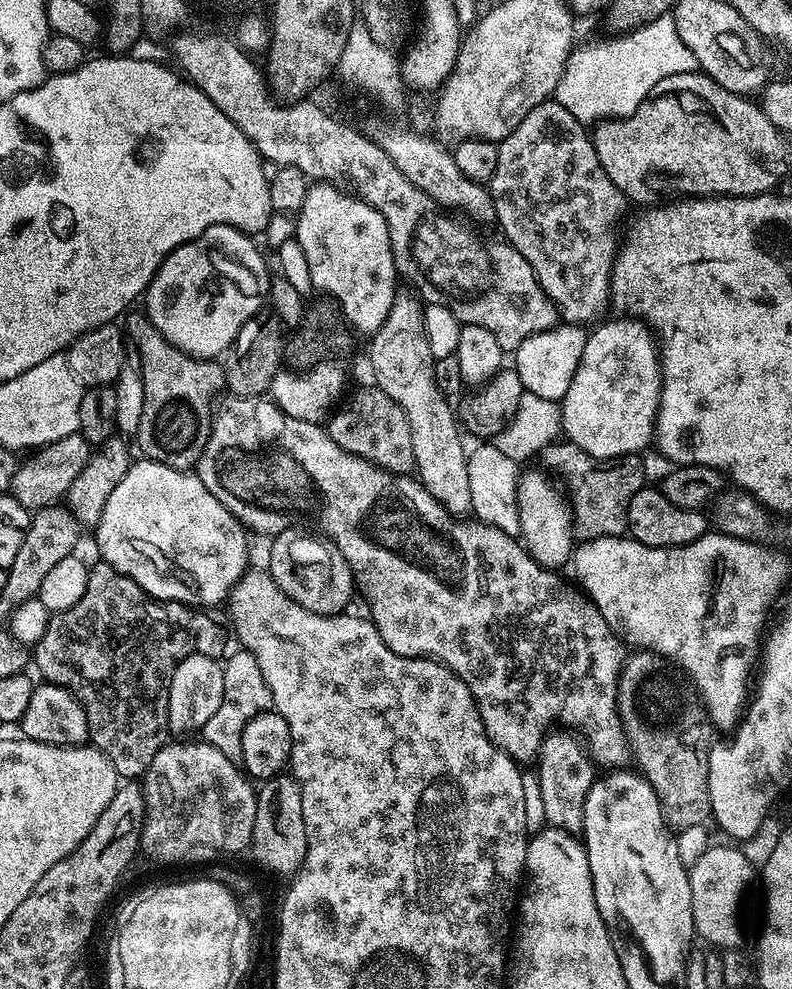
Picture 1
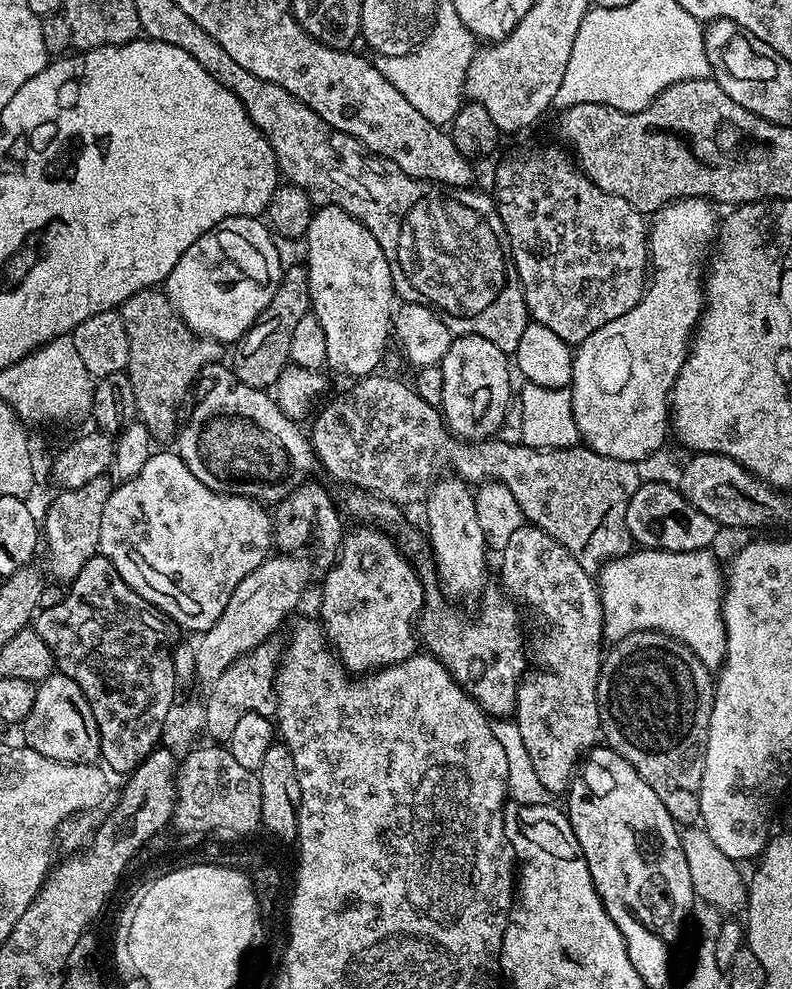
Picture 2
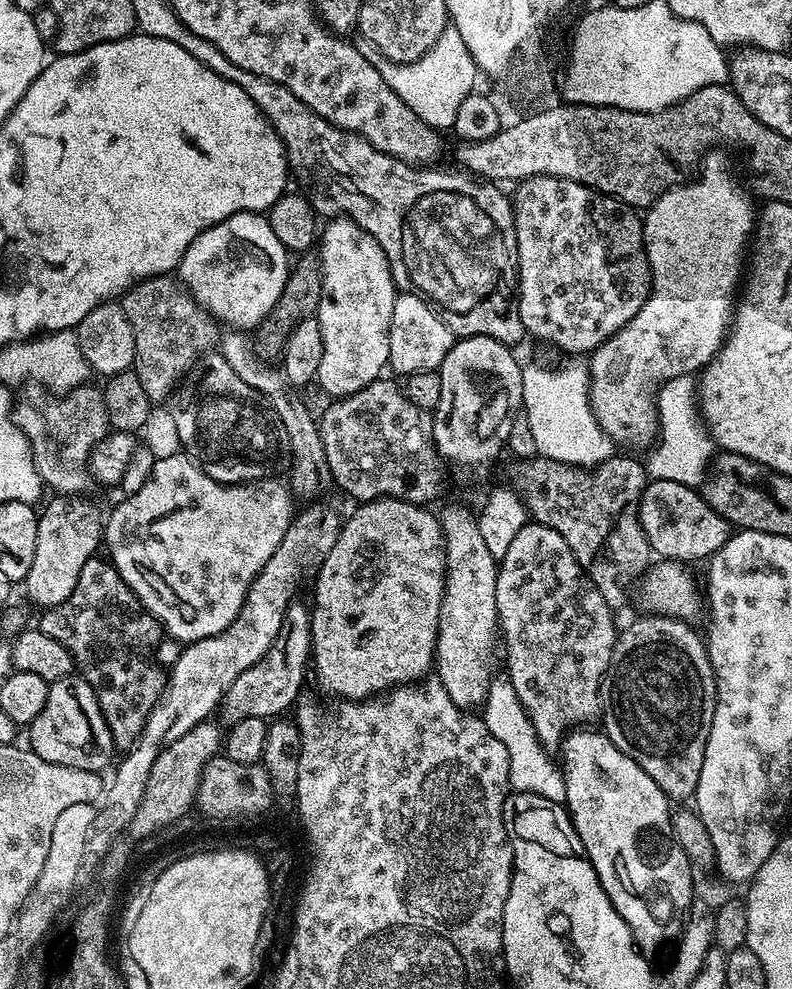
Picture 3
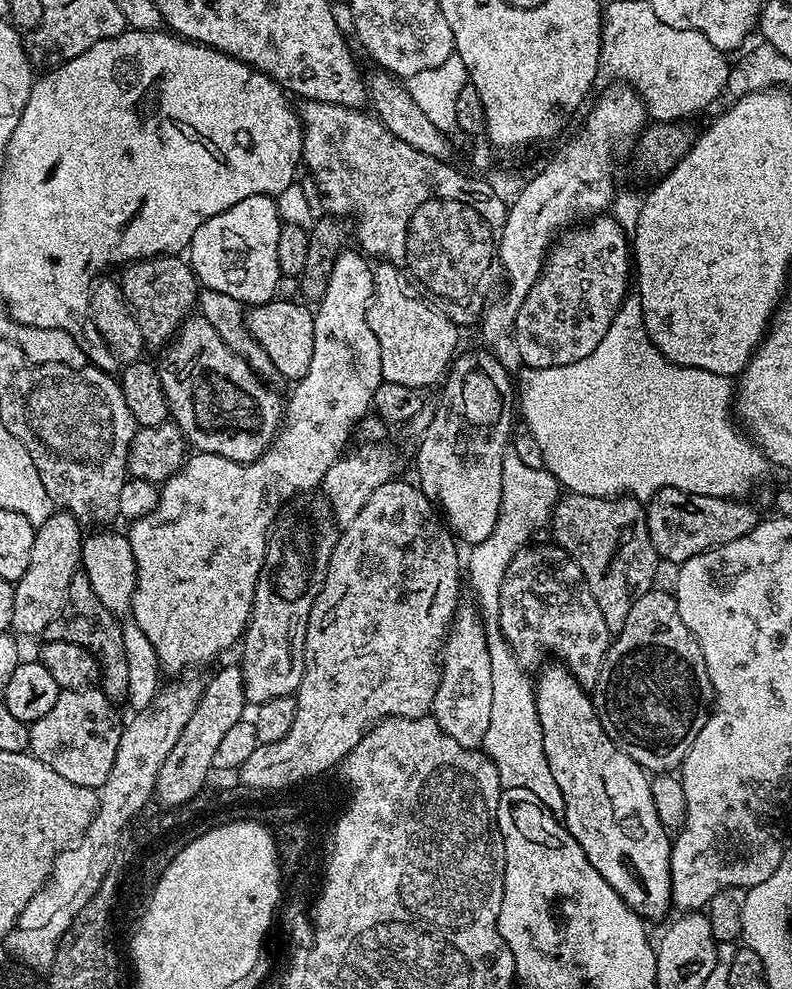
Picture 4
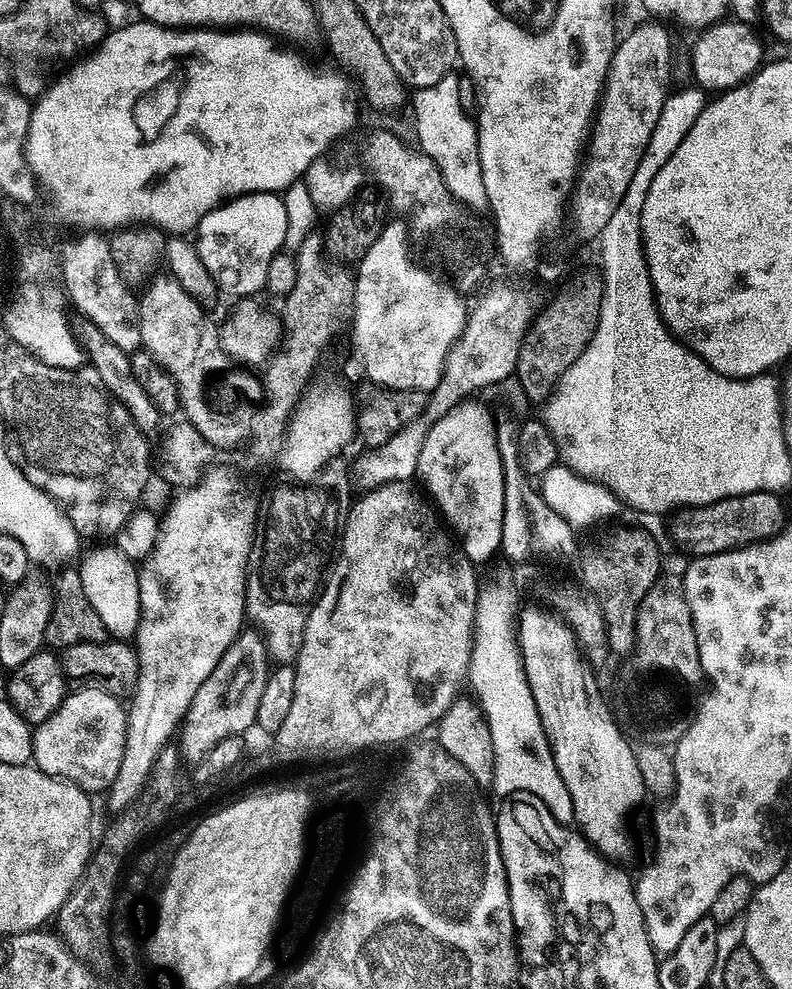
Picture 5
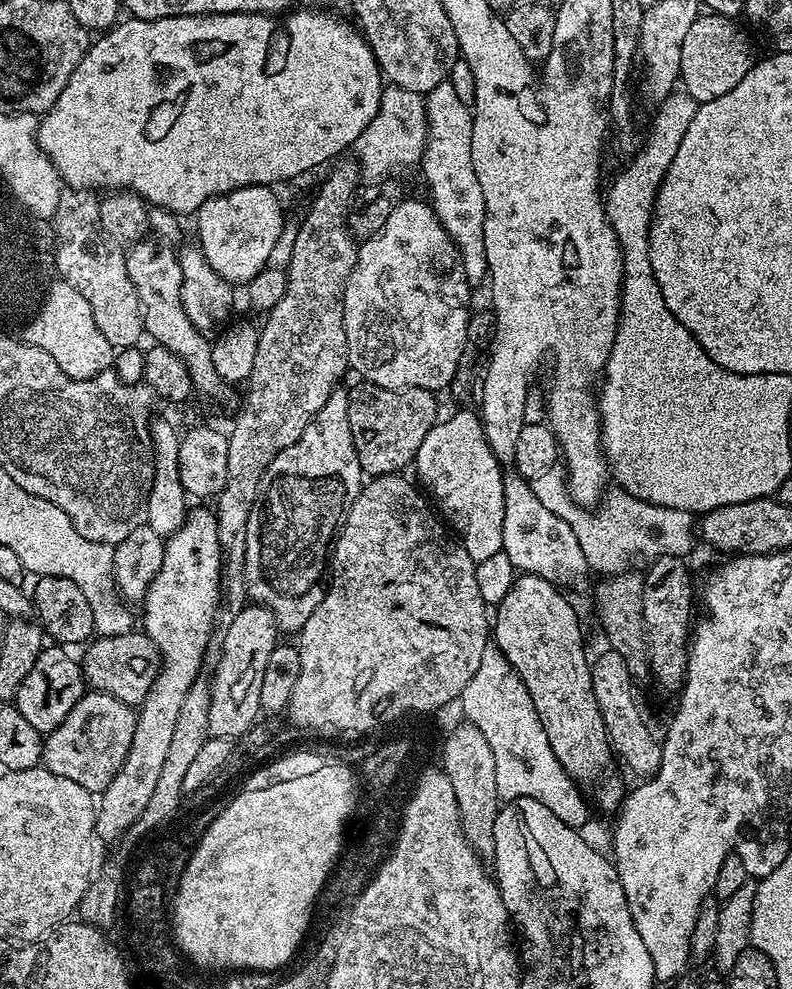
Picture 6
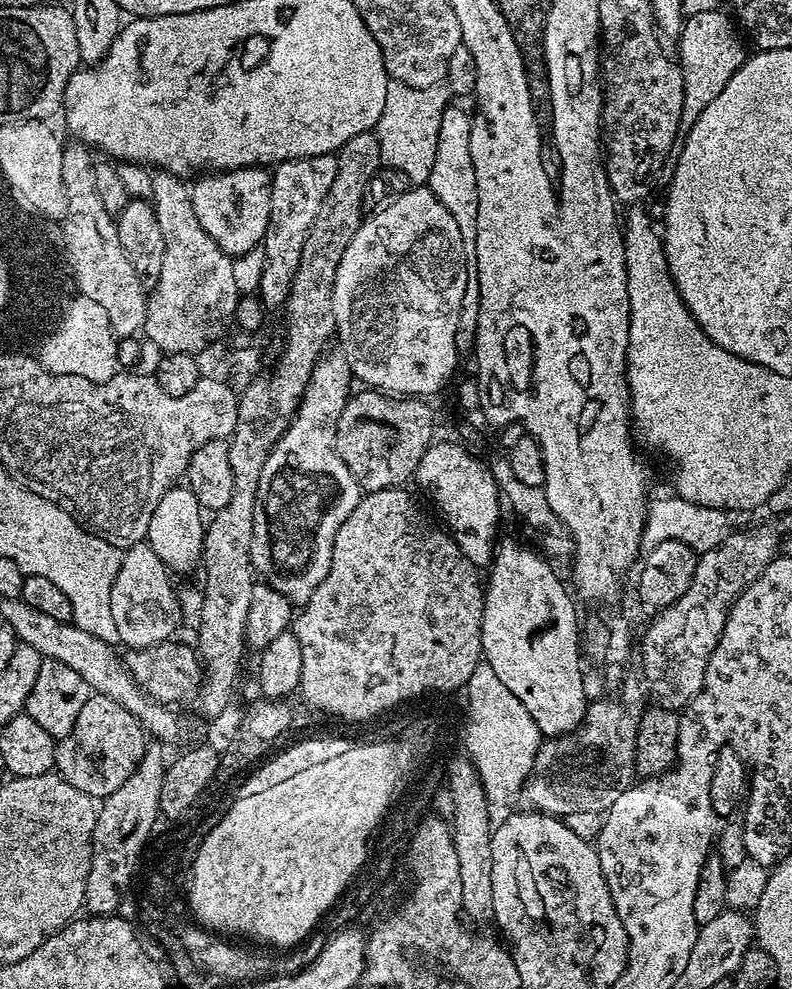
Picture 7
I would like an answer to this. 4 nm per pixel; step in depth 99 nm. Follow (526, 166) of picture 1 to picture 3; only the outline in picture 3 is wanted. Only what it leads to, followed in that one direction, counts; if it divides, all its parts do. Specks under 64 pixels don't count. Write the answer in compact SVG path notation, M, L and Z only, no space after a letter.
M531 176L528 180L521 180L515 185L514 215L516 218L516 262L518 265L518 303L520 306L520 317L525 333L529 337L537 336L564 352L585 352L591 354L608 341L618 330L622 330L642 310L646 298L652 293L652 271L648 255L644 249L644 230L641 217L637 209L621 200L615 200L613 196L606 196L579 184L577 180L563 180L557 176Z

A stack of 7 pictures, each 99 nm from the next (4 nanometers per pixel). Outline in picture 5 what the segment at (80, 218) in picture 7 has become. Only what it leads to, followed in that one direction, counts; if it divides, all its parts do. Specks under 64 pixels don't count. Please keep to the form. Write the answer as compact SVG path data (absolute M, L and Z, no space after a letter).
M89 234L83 243L76 246L68 264L68 274L62 279L68 286L68 296L83 317L90 319L111 342L126 353L141 351L142 330L140 329L140 306L137 293L118 274L114 266L112 251L105 237Z

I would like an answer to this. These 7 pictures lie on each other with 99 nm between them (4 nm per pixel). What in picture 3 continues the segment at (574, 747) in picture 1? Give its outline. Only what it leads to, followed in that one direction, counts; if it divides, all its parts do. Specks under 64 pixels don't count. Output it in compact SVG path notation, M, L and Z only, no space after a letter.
M535 522L524 524L522 530L518 530L514 542L510 542L510 550L506 550L503 560L499 561L496 574L498 636L502 641L502 652L504 648L504 656L508 659L507 678L514 686L514 690L518 694L518 700L522 702L522 706L526 710L526 714L530 718L530 722L534 726L538 738L544 745L559 745L563 741L569 726L581 725L578 723L582 720L592 720L595 716L597 719L600 712L600 685L603 681L605 670L610 666L610 658L612 657L612 651L616 645L616 637L618 635L616 620L612 616L615 616L614 609L608 605L606 598L602 598L602 594L598 594L594 582L582 570L582 566L576 561L574 554L570 550L570 546L566 546L566 538L562 538L562 534L558 534L558 530Z

